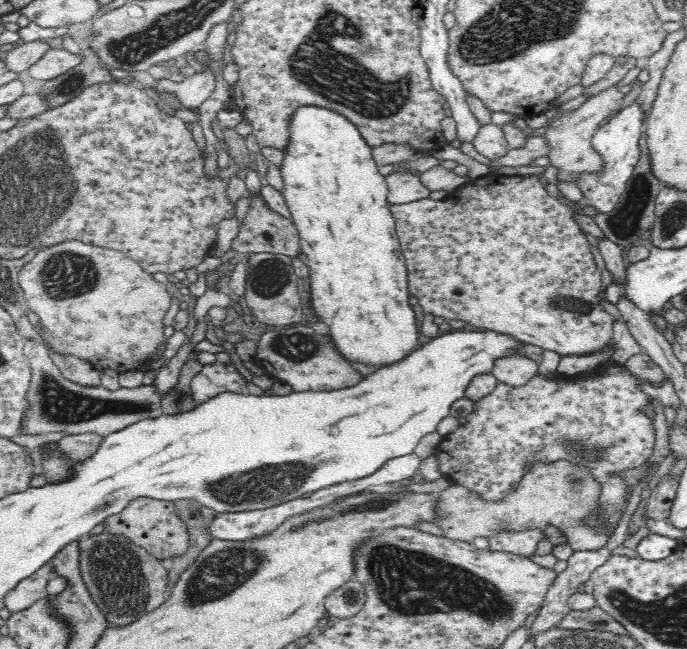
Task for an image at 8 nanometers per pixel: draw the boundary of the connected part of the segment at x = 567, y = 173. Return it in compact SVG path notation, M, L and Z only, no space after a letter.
M611 83L607 89L588 97L585 102L573 110L562 111L551 105L543 112L547 120L545 132L541 134L548 146L548 154L545 157L550 161L549 166L556 168L558 183L567 182L567 184L578 185L582 174L602 174L604 172L602 157L592 146L592 138L596 130L622 108L624 91L621 87L612 87Z

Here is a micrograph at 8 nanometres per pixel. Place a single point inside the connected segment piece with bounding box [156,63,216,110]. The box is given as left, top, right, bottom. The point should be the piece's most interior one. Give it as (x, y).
(194, 89)

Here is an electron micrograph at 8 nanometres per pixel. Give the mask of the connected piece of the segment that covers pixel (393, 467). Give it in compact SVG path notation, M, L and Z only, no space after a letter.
M415 452L391 458L386 461L374 474L366 476L368 486L378 486L379 484L392 484L407 480L417 474L421 458Z

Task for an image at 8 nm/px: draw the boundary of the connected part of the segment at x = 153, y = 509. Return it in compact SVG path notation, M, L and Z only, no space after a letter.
M138 497L131 500L118 514L112 514L102 520L104 531L108 534L119 534L134 540L145 548L152 556L168 563L186 554L190 548L190 533L187 524L177 514L174 501L156 500L148 497Z

